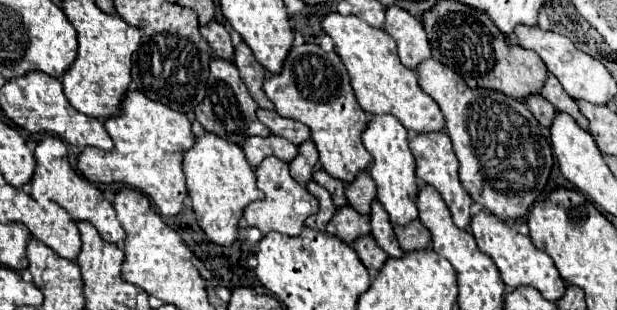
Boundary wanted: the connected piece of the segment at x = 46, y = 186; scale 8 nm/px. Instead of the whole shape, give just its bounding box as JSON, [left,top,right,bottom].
[31,137,125,247]

